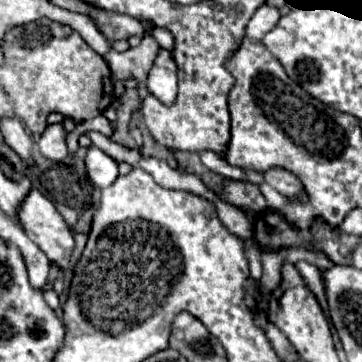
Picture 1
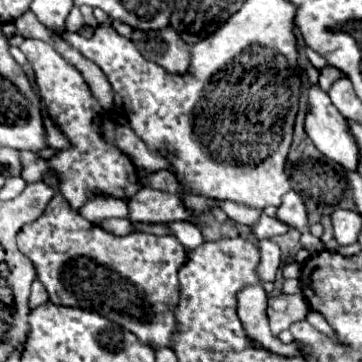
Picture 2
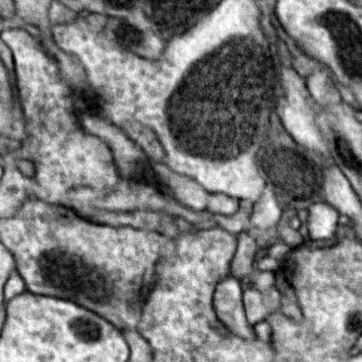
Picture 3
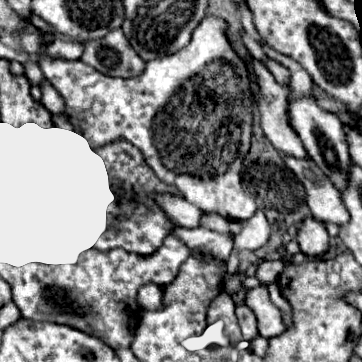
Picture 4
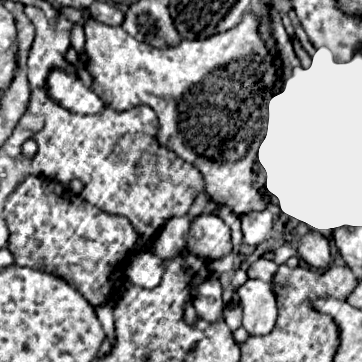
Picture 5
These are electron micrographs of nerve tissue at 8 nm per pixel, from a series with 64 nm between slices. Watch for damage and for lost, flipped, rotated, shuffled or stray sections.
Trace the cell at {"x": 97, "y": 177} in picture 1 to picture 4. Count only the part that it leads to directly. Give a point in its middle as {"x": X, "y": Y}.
{"x": 257, "y": 230}

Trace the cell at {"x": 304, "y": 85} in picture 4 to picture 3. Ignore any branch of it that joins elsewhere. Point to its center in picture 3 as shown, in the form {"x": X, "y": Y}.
{"x": 323, "y": 90}

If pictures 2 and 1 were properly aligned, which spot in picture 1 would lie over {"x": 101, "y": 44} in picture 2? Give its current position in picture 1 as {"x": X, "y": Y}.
{"x": 263, "y": 361}

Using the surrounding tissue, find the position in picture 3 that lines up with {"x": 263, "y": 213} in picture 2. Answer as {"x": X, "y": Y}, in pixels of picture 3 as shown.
{"x": 240, "y": 204}

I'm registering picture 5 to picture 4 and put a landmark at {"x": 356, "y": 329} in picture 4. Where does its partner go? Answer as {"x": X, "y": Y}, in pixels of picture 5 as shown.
{"x": 339, "y": 340}

